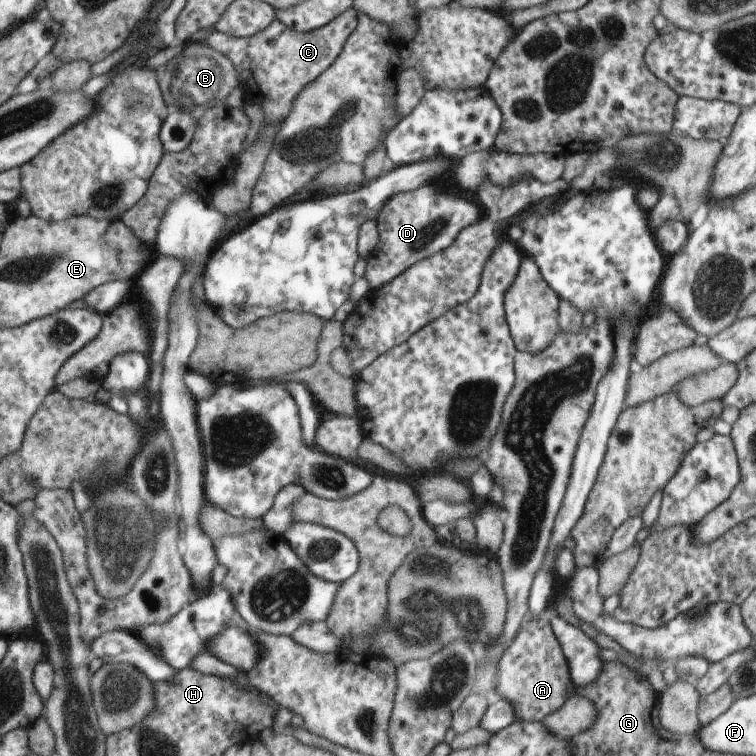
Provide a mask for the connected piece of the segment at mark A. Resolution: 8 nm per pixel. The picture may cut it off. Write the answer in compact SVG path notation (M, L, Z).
M548 614L534 619L525 618L516 637L497 662L489 695L506 700L513 708L515 720L539 723L567 700L565 694L571 684L571 671L567 670L561 658L549 618Z

